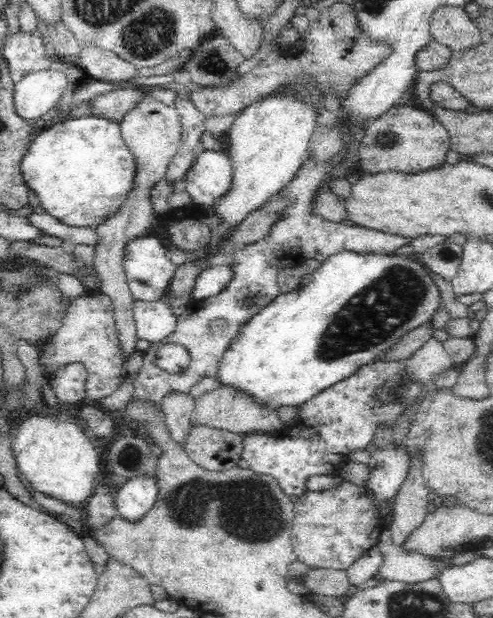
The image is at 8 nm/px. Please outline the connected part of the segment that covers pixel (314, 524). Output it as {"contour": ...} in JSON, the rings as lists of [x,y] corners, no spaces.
{"contour":[[[335,465],[328,473],[337,476],[337,487],[305,490],[294,503],[294,524],[292,544],[296,559],[307,567],[333,567],[348,569],[353,559],[357,559],[365,549],[378,545],[378,537],[383,531],[384,516],[380,509],[380,497],[370,489],[367,479],[351,481],[342,476],[340,465]]]}

